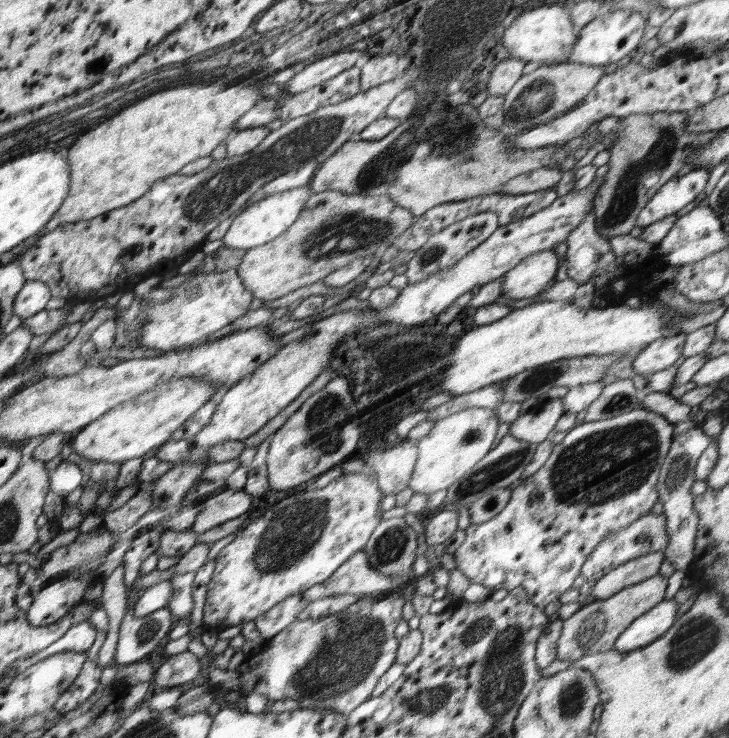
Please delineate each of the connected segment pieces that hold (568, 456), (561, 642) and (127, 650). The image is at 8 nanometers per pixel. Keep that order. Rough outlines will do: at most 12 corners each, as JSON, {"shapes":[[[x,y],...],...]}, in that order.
{"shapes":[[[675,424],[569,430],[453,554],[546,607],[648,514]],[[654,575],[564,620],[557,658],[614,652],[620,635],[658,603]],[[168,606],[122,618],[117,668],[150,654],[172,628]]]}

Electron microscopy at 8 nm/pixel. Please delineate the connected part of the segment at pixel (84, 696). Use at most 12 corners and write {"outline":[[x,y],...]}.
{"outline":[[97,632],[78,678],[52,707],[66,714],[98,690],[103,667],[96,656],[106,632]]}

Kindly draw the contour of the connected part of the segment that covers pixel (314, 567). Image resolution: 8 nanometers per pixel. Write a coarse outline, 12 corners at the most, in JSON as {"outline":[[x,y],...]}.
{"outline":[[375,474],[264,510],[216,556],[203,632],[326,582],[382,523]]}

